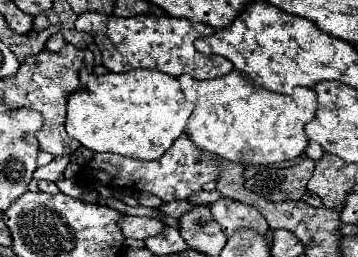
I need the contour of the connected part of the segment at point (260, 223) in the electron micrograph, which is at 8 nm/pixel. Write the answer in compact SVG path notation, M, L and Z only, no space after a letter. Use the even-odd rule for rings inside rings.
M221 197L213 205L209 205L209 209L211 209L213 219L221 225L227 237L231 237L231 233L235 233L237 229L257 229L259 235L265 235L269 229L267 221L251 205Z

